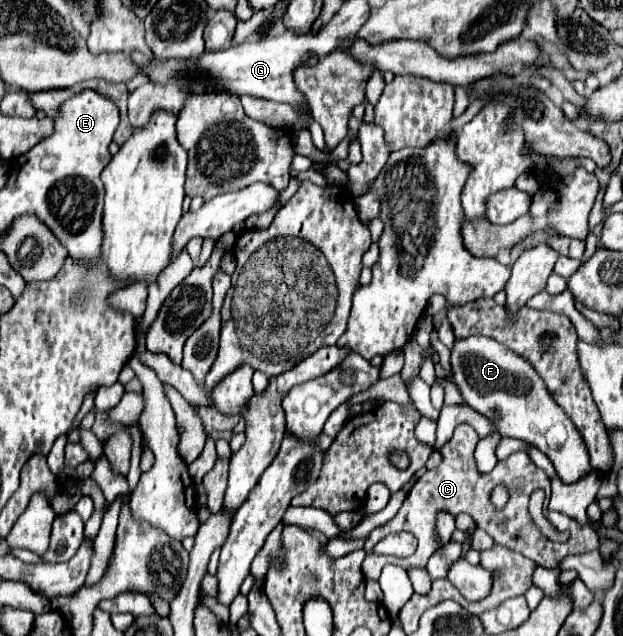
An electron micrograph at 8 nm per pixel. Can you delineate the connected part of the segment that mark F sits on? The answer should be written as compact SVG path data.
M466 337L454 343L450 365L452 383L458 387L464 401L492 421L502 437L520 439L542 451L552 461L564 485L578 483L592 473L590 455L582 435L548 395L546 385L526 359L490 337Z

